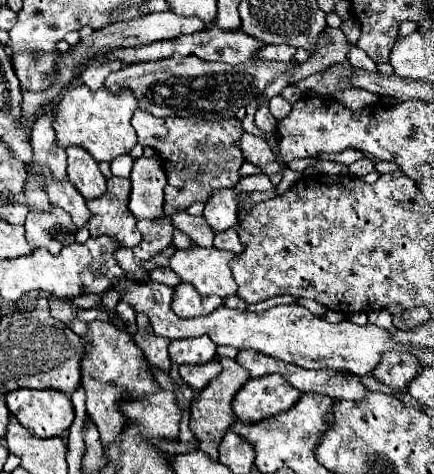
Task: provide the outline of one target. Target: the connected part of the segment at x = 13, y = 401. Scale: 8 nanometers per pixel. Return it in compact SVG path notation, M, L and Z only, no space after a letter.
M18 388L4 398L10 414L38 438L62 436L74 420L72 402L56 390Z

